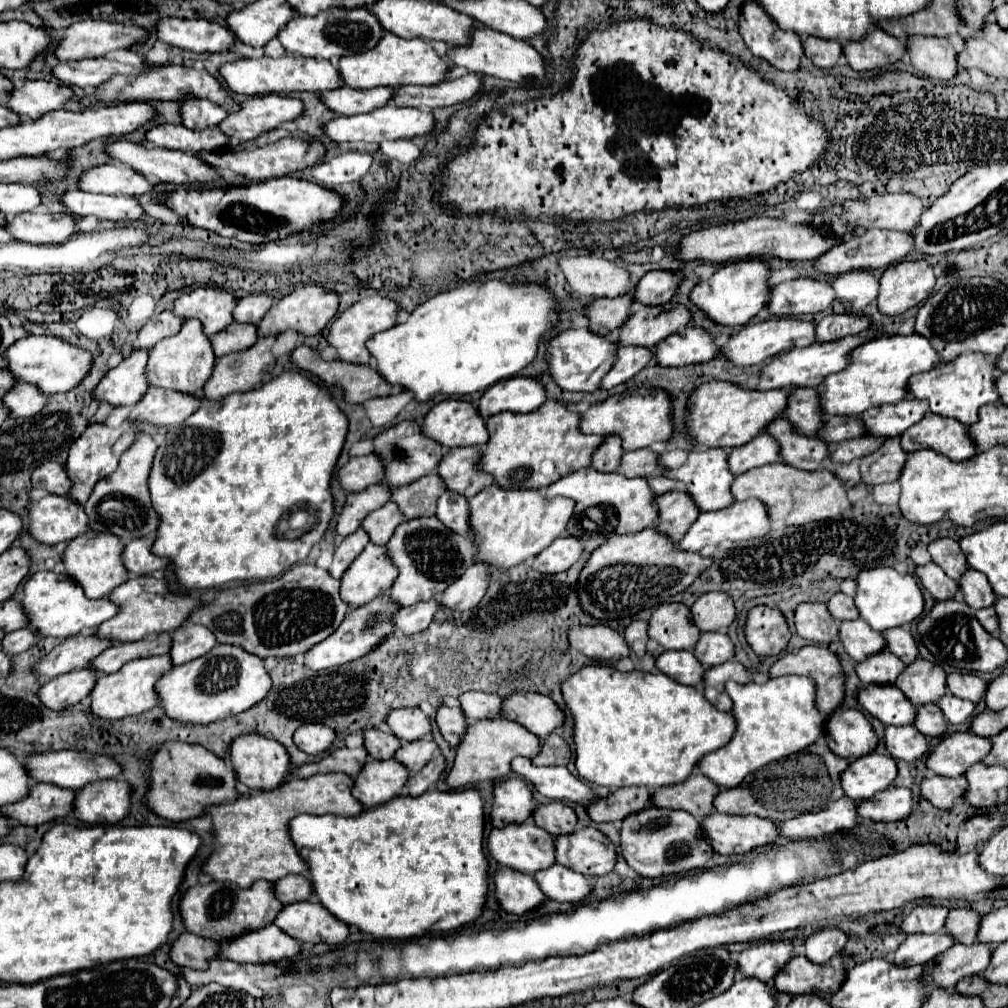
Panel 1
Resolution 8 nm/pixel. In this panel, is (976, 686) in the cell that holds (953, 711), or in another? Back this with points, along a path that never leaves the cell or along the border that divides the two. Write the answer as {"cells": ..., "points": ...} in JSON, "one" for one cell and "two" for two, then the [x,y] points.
{"cells":"two","points":[[948,691],[952,693],[952,695],[960,697],[960,699],[965,699],[976,704]]}

